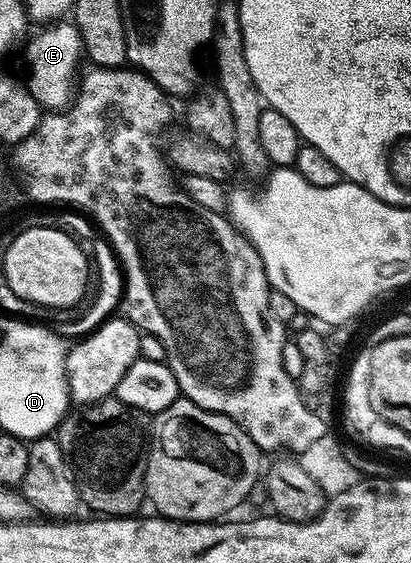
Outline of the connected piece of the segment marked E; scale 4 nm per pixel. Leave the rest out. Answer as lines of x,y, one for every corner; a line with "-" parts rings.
68,20
49,23
39,30
42,31
29,42
26,50
26,64
29,72
28,76
26,75
26,83
33,98
42,109
58,112
65,109
74,98
76,70
84,54
82,37
77,26

